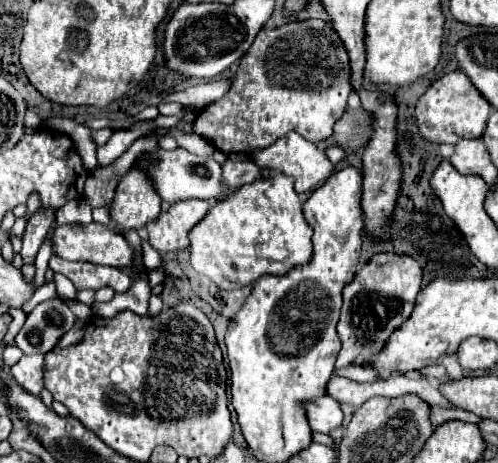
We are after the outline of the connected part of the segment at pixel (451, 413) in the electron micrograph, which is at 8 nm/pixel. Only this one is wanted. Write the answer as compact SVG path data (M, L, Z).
M431 405L431 425L437 427L439 423L445 423L449 419L461 419L461 421L469 421L469 423L481 423L481 419L473 413L461 411L457 407L443 407L443 405Z

